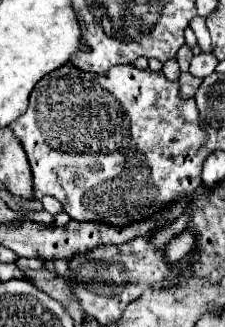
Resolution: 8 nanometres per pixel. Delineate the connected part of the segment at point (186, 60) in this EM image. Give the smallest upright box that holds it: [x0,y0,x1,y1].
[176,45,192,73]

